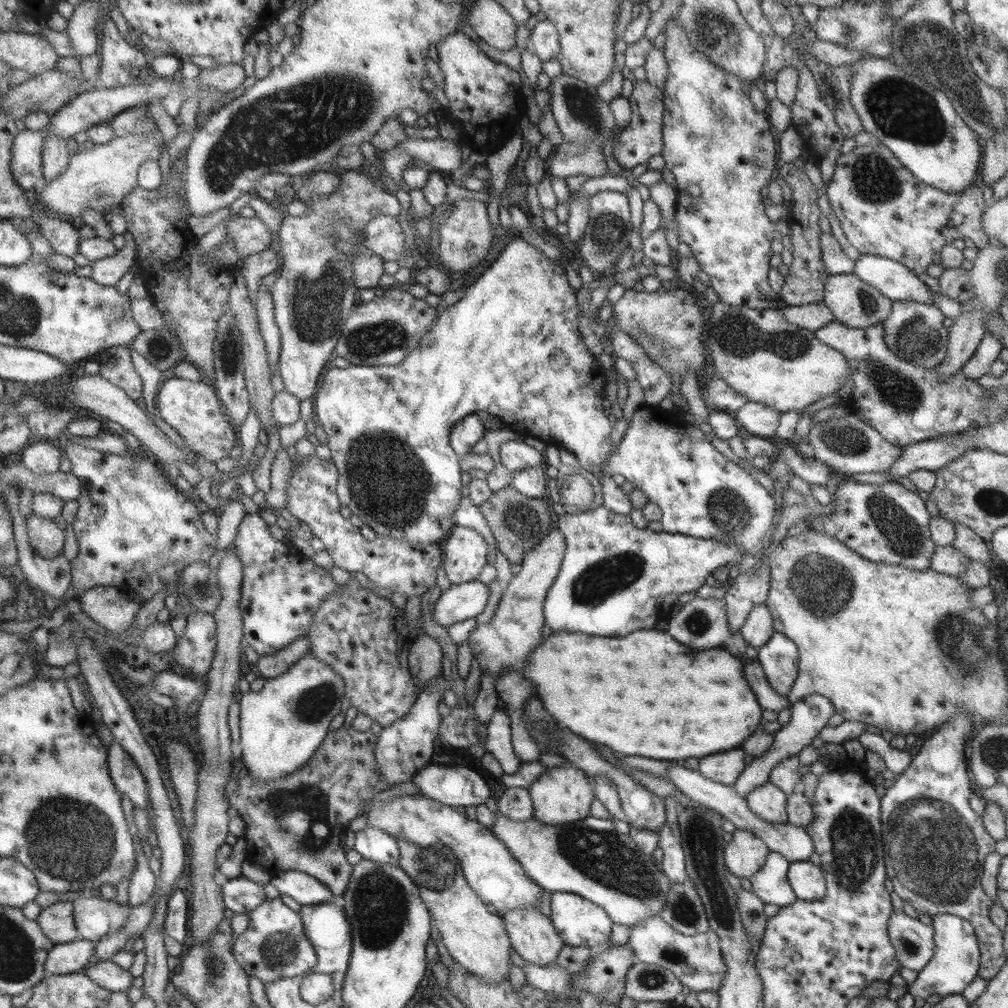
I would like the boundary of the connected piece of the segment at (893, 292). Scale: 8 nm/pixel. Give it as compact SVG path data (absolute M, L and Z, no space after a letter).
M862 254L854 261L852 273L892 301L915 301L932 305L932 294L921 279L897 262Z

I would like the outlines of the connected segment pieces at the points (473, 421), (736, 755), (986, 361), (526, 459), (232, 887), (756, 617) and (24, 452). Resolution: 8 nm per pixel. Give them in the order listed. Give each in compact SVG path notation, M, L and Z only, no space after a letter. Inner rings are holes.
M475 413L458 420L449 435L450 447L455 455L459 459L467 455L472 450L472 445L483 437L487 429L488 426Z
M740 747L701 757L698 759L698 771L709 780L733 786L745 768L744 755Z
M986 332L985 336L981 337L973 356L960 368L960 371L966 378L974 380L982 374L989 373L990 366L998 359L997 355L1001 348L1003 348L1002 342L999 342L994 334Z
M509 440L499 447L499 462L513 476L523 469L539 467L542 454L523 441Z
M243 876L222 879L220 889L224 908L239 914L247 915L266 899L263 887Z
M764 604L755 606L740 626L739 634L753 648L761 648L773 634L772 616Z
M37 441L21 447L21 465L35 477L51 475L59 469L61 452L54 441Z

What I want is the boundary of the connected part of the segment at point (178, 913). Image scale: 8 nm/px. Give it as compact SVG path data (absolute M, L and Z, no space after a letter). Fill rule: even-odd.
M175 888L166 900L164 934L173 941L184 943L187 938L188 893Z

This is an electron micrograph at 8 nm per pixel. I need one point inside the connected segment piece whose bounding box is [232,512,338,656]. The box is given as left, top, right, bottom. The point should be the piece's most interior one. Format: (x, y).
(280, 589)

